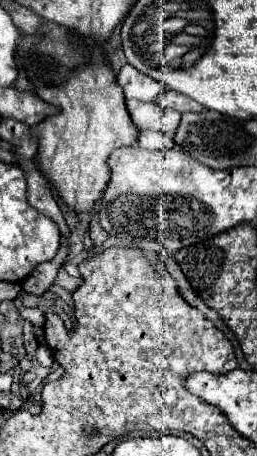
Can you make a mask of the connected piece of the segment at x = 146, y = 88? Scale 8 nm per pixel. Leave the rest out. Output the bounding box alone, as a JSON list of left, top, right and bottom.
[117,64,165,102]

